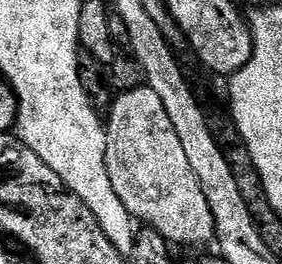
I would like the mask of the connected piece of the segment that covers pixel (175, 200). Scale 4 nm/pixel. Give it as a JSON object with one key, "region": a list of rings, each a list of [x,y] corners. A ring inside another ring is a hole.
{"region":[[[149,86],[122,90],[112,100],[107,111],[105,140],[107,177],[111,177],[119,201],[127,205],[134,220],[154,227],[173,245],[205,243],[214,238],[211,205],[207,205],[207,197],[203,197],[203,189],[199,189],[199,181],[195,173],[191,173],[191,164],[167,118],[163,101],[159,101]]]}

